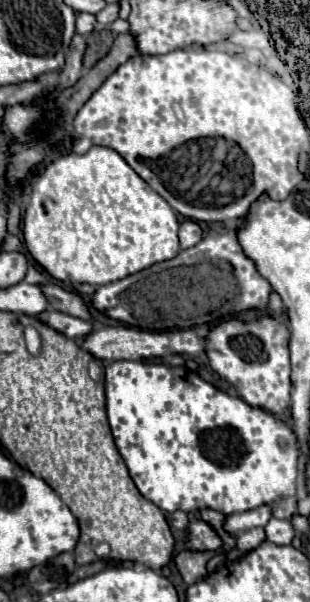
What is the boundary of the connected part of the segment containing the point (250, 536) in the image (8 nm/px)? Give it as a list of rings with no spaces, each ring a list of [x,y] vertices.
[[[258,527],[243,532],[237,537],[236,543],[239,550],[246,552],[256,548],[265,539],[264,529]]]

